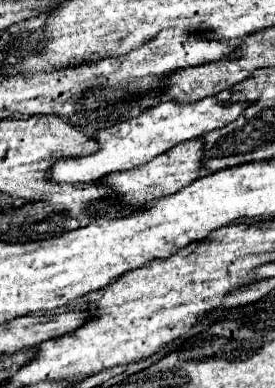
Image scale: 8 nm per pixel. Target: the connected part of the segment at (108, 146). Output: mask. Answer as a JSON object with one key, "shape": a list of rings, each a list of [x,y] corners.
{"shape":[[[206,97],[194,103],[178,105],[174,101],[162,101],[156,107],[146,109],[134,119],[120,121],[112,127],[100,129],[94,141],[100,145],[100,149],[86,157],[62,157],[56,159],[56,163],[50,167],[50,183],[90,183],[100,179],[100,175],[108,175],[112,171],[124,171],[128,167],[136,167],[140,163],[148,163],[148,159],[168,151],[170,147],[196,139],[208,131],[220,129],[234,121],[242,111],[246,103],[220,103],[214,97]]]}

